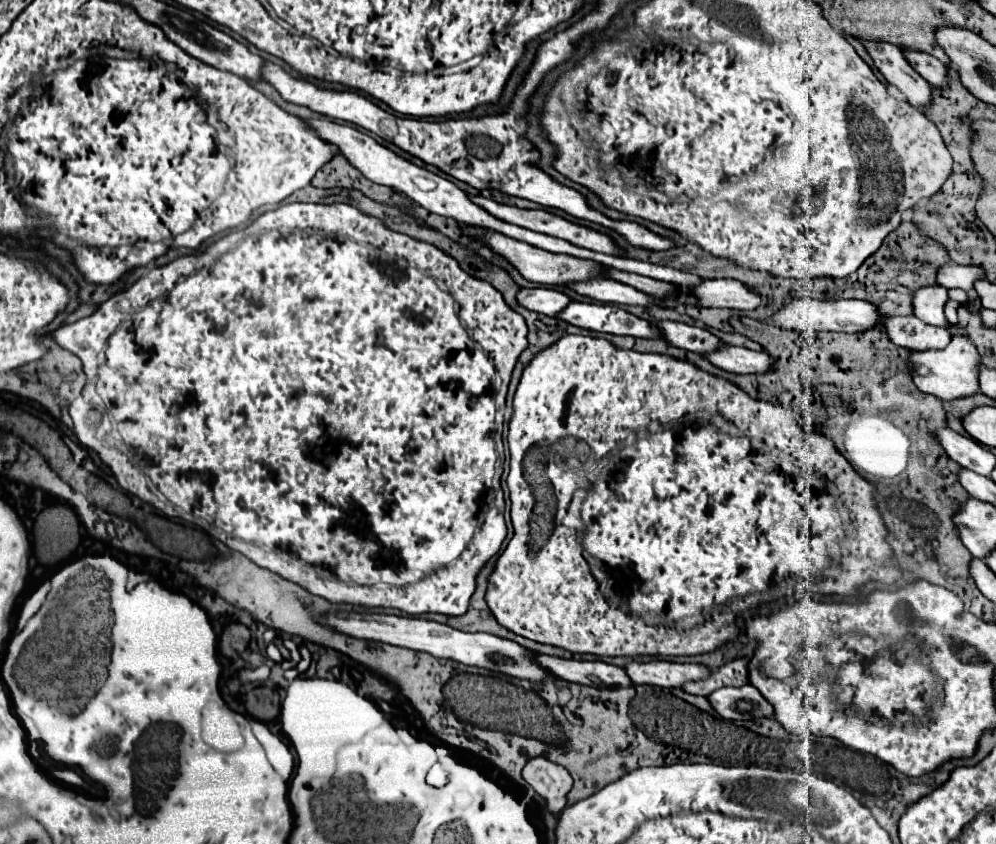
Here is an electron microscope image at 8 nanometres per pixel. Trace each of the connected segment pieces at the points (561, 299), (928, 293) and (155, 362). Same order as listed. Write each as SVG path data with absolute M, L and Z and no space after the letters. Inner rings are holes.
M534 288L534 290L520 290L518 292L518 302L534 312L542 312L546 316L558 316L572 300L568 294L556 290L556 288Z
M942 286L920 288L914 294L914 316L930 326L950 328L950 322L944 316L944 304L948 302L948 290Z
M292 202L282 204L278 210L264 212L246 230L224 236L202 254L184 256L166 266L150 270L132 288L100 304L94 314L74 324L64 324L48 336L82 360L83 372L89 380L98 373L96 392L102 398L102 404L94 404L78 396L70 404L70 416L74 420L74 432L80 444L100 454L102 462L110 466L124 490L142 498L144 502L150 502L166 516L180 516L194 522L210 536L224 542L232 550L242 552L258 566L302 584L312 594L330 602L366 608L396 608L410 616L424 612L460 616L468 610L468 600L476 588L476 574L486 560L500 550L506 538L504 494L502 490L492 490L498 454L488 460L480 456L482 452L496 452L492 438L494 412L496 408L505 410L512 368L520 352L526 348L526 332L524 318L506 306L502 294L488 282L466 274L444 250L394 232L380 218L364 214L350 204ZM438 280L446 282L446 290L438 286ZM456 302L460 304L460 312L454 310ZM458 314L464 314L470 320L470 330ZM378 344L390 348L394 354L374 354ZM482 348L494 362L486 358ZM102 350L106 360L98 366L98 354ZM494 364L502 379L502 385L495 395L496 404ZM106 412L118 426L124 450L120 450L119 444L110 444L107 440L111 424ZM464 452L474 452L478 458L468 462L464 460ZM148 478L156 484L162 496L150 490Z

